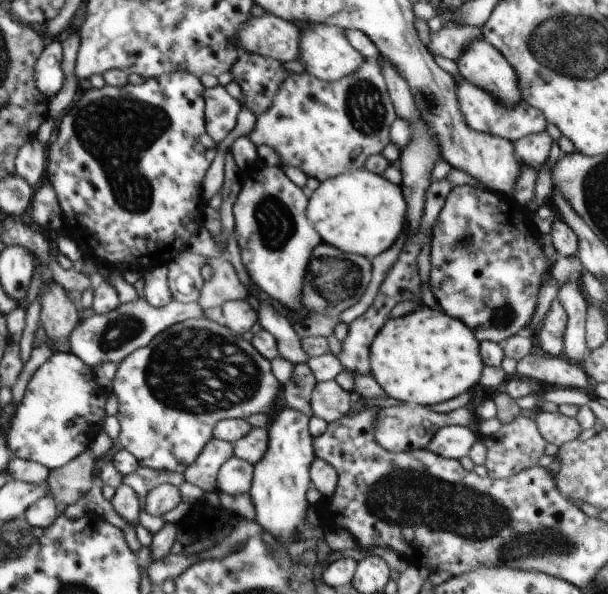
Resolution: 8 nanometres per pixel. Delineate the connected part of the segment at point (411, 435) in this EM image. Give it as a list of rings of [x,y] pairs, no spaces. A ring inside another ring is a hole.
[[[398,404],[389,408],[380,407],[373,427],[373,436],[382,448],[393,453],[426,449],[440,428],[448,425],[470,426],[475,420],[478,421],[472,406],[460,407],[448,413],[438,413],[433,412],[429,405]]]

